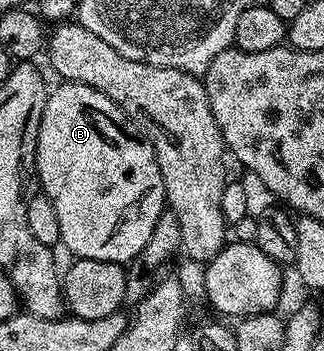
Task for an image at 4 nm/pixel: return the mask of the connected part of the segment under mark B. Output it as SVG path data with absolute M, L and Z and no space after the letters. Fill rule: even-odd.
M60 83L60 86L53 88L48 94L48 102L42 111L42 123L38 127L38 147L36 148L36 175L38 178L39 188L42 190L43 196L50 199L50 203L54 203L54 211L58 211L58 227L60 228L60 239L63 248L68 248L73 258L79 259L98 259L99 261L118 261L127 263L133 261L138 255L138 251L142 251L142 247L146 247L146 243L150 240L150 234L154 232L154 223L158 223L158 219L166 212L166 202L164 199L164 176L158 167L158 159L151 141L145 134L141 133L140 128L122 111L122 107L118 107L106 96L102 91L98 91L94 87L86 87L85 85L73 85L71 83Z

